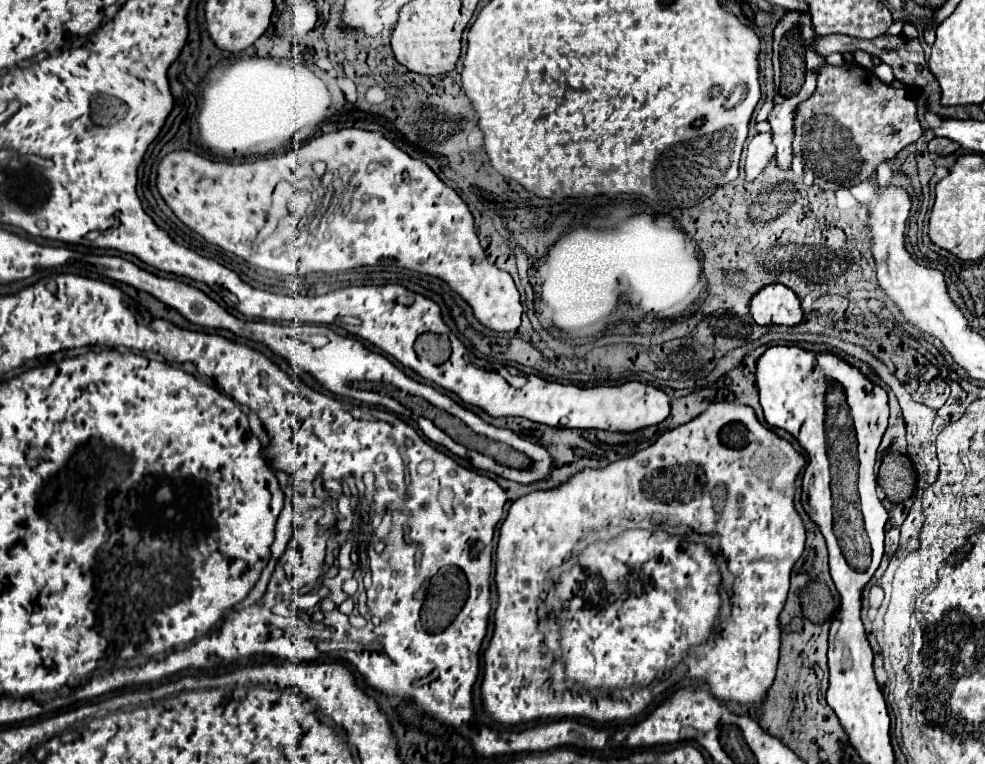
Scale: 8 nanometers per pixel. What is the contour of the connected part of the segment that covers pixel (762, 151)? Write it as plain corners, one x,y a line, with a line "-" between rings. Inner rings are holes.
759,133
753,137
747,149
747,161
745,161
745,173
747,181
753,181
759,177
759,173
769,165
769,161
775,157
775,145
773,145
773,133

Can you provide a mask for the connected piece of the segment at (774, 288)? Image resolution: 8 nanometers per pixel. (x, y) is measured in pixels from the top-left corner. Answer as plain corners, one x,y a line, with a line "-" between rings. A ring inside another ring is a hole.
773,283
759,289
749,303
749,313
759,325
797,325
803,319
799,297
785,285

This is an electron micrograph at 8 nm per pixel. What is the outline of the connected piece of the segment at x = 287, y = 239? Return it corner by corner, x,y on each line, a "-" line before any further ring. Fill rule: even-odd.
349,127
319,135
307,145
285,154
270,155
243,165
209,161
193,151
173,151
159,163
157,187
175,215
205,241
278,276
345,271
361,265
375,265
379,259
389,257
390,261
397,259
397,266
447,281
449,287
473,307
475,317
489,329
507,333
521,325
523,305
515,281
509,273
487,261
473,227
473,215
465,201
447,187
427,167
427,163
411,159
381,133
-
315,161
327,163
327,171
331,173
337,173
337,169
345,165
347,171
341,175
341,181
335,181
335,193
325,193
321,185
313,185
315,175
311,165

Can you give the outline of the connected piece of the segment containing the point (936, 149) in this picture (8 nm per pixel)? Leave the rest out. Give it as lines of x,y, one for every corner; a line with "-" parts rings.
934,137
927,144
927,149
930,153
941,156
952,154
959,148
960,145
958,143
944,137

